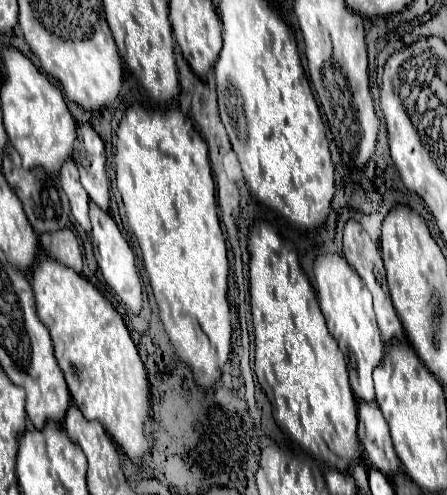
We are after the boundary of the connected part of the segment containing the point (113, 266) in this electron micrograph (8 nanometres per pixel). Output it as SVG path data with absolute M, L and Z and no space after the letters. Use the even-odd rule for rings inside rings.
M90 203L90 219L92 219L92 243L94 243L94 257L98 267L106 279L106 283L118 293L122 303L132 311L140 313L142 309L142 277L136 269L136 255L130 249L128 241L122 237L118 225L114 223L108 211L102 211L96 203Z

